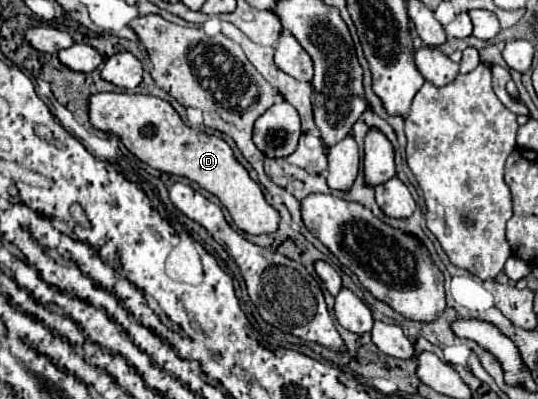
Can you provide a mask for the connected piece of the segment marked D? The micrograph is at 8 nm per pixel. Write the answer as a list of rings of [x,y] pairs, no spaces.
[[[97,93],[89,97],[89,119],[95,129],[117,135],[123,145],[143,163],[163,173],[187,177],[213,193],[227,207],[241,231],[263,235],[279,229],[279,213],[265,201],[261,187],[235,159],[233,149],[223,139],[213,135],[209,137],[201,129],[191,129],[185,125],[167,101],[151,95]]]

